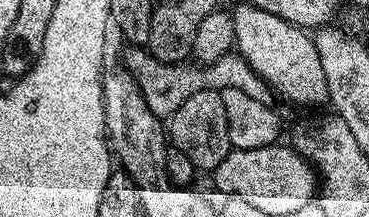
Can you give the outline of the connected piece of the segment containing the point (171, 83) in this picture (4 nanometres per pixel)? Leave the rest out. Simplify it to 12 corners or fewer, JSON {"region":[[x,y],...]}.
{"region":[[127,49],[124,68],[157,118],[201,90],[272,91],[241,54],[205,65]]}

